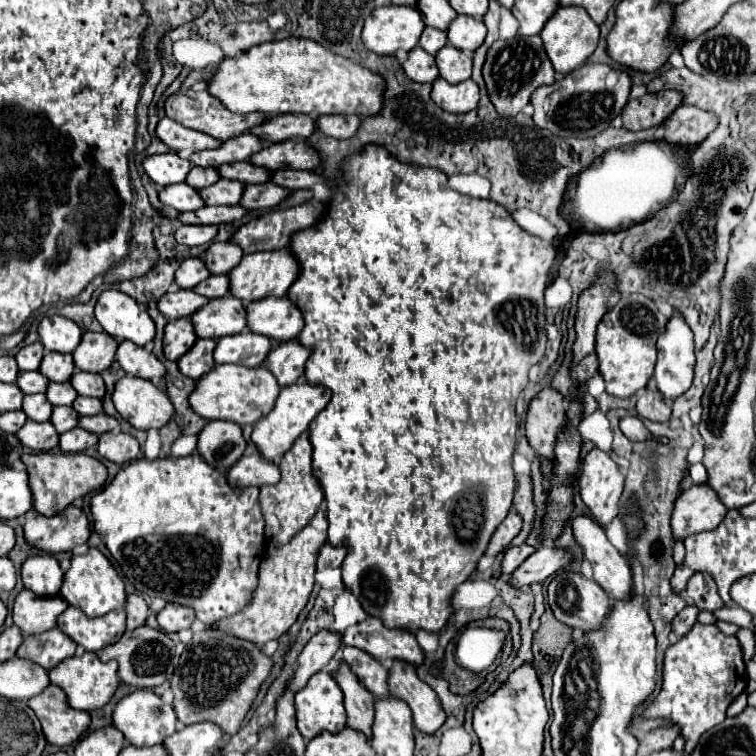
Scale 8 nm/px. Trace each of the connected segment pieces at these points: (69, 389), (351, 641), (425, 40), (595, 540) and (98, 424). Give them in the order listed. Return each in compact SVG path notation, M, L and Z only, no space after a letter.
M49 383L47 389L47 399L51 405L73 405L77 397L77 391L73 389L73 385L67 383Z
M369 619L345 629L343 643L369 653L381 663L399 659L419 667L425 661L425 653L411 633L401 629L387 629L383 621L377 619Z
M425 27L421 39L419 39L419 47L423 47L427 53L435 55L443 45L447 45L447 33L441 29L433 29L433 27Z
M577 517L573 519L573 533L577 543L583 549L585 559L591 563L593 571L595 571L595 581L601 585L601 589L605 589L615 601L617 599L629 599L633 595L633 575L631 575L631 567L627 563L627 559L609 543L605 531L601 529L601 525L589 517Z
M99 413L99 415L93 415L93 417L81 417L79 419L79 427L95 433L95 435L103 435L107 431L121 431L117 419L109 417L107 413Z

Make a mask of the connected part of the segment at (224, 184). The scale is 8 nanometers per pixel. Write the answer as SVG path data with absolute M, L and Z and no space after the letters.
M219 179L215 185L199 191L205 205L237 205L241 201L245 185L241 181Z

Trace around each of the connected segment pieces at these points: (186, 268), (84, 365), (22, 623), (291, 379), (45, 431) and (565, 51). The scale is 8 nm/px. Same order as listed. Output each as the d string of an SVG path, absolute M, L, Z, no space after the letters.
M189 257L181 263L181 267L175 273L175 283L181 289L193 289L197 283L205 281L211 273L207 271L207 267L203 265L203 261L199 257Z
M85 331L79 347L73 351L75 367L81 371L91 371L91 373L101 373L111 367L115 361L115 351L117 351L119 341L105 331L95 333L95 331Z
M23 589L13 605L13 621L25 635L37 635L57 625L57 617L67 609L63 597L39 597Z
M289 341L287 345L277 345L267 357L267 369L277 377L279 385L293 385L303 377L305 361L311 349L303 347L299 341Z
M27 421L19 431L17 431L19 441L35 451L51 451L59 445L59 433L55 431L55 427L47 421L47 423L35 423L35 421Z
M559 7L557 13L547 21L543 31L539 33L545 45L545 51L557 73L571 73L575 67L583 65L599 43L599 27L589 17L589 13L581 7Z

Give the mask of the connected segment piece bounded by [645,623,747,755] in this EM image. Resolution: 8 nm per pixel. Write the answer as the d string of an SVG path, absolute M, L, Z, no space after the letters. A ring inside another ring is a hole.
M697 623L681 641L665 651L663 689L659 697L645 709L645 717L667 717L681 727L685 735L685 753L689 755L699 737L721 723L731 701L745 689L745 663L737 637L729 637L719 631L717 625Z

